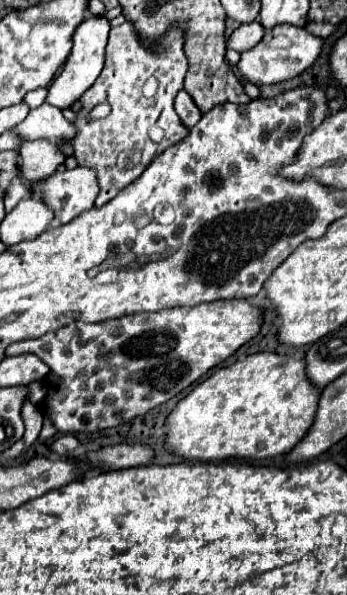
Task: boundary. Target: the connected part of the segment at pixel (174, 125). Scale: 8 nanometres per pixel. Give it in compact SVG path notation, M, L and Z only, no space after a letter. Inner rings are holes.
M125 22L119 28L111 28L109 42L105 48L105 66L95 84L81 96L83 110L77 114L75 122L79 132L71 146L75 148L75 158L81 166L97 170L101 186L101 192L95 200L97 208L107 204L125 186L129 186L135 178L141 176L143 162L137 162L133 170L119 170L115 166L115 160L117 154L125 148L131 148L135 158L141 158L143 146L149 140L147 130L153 124L163 128L165 132L163 140L157 144L157 152L163 152L165 148L177 144L189 134L189 130L181 124L179 116L173 110L173 100L177 92L183 88L183 78L187 72L187 58L183 54L183 30L169 30L163 38L163 44L159 46L159 52L151 52L151 48L147 50L139 44L139 38L131 22ZM101 102L107 102L113 108L111 114L101 120L89 120L89 112Z

